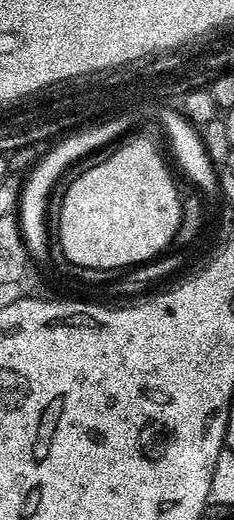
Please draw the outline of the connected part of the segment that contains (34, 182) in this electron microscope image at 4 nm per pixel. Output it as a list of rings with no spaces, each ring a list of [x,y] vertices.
[[[118,123],[109,125],[106,129],[95,130],[94,133],[84,134],[80,138],[68,139],[64,137],[55,147],[48,149],[41,161],[33,167],[26,175],[23,183],[23,194],[19,197],[19,209],[17,217],[19,226],[23,230],[23,239],[27,245],[27,253],[32,259],[47,258],[49,251],[47,249],[47,203],[51,196],[51,190],[55,187],[56,180],[65,172],[67,166],[71,166],[78,158],[83,158],[93,151],[106,147],[106,142],[114,143],[120,137],[118,133]]]

